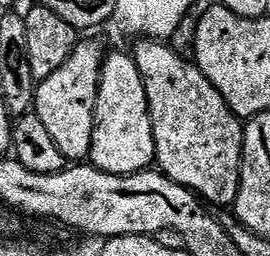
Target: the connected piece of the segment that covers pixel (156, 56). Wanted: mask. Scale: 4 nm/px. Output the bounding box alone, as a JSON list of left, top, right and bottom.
[132,40,244,205]

